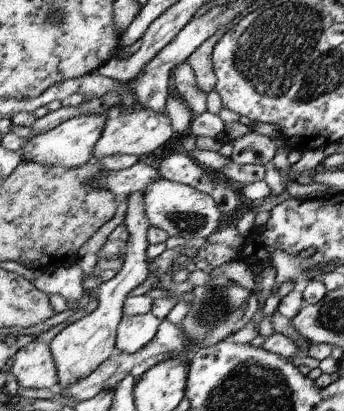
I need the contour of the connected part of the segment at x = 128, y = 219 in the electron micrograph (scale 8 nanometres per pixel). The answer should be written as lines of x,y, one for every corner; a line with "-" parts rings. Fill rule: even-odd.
133,192
127,198
128,208
126,208
125,225
127,226
129,237
124,245
124,261
122,268
114,278
102,283
96,288
99,297
99,305
89,315
80,320
70,323
62,329
50,342
51,353
57,370
57,389
60,386
72,386
79,380
85,379
92,374
100,363
116,352
115,338
117,335
117,324
122,320
122,306
128,298
128,294
133,288
142,284
148,277
147,232
151,227
145,215
143,203
143,192

